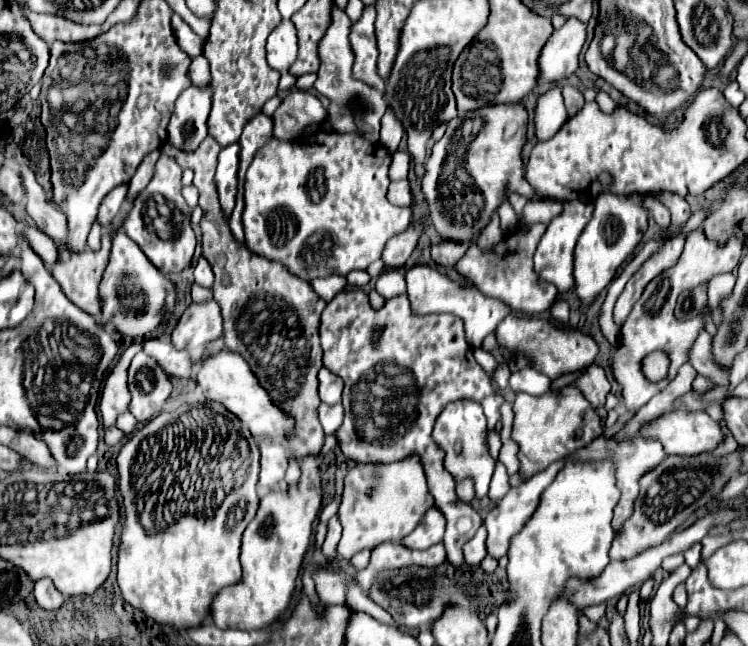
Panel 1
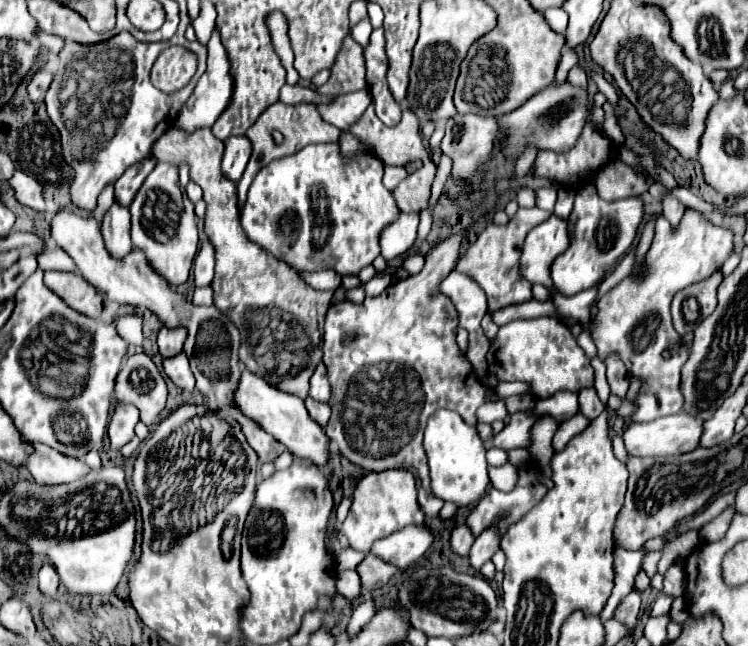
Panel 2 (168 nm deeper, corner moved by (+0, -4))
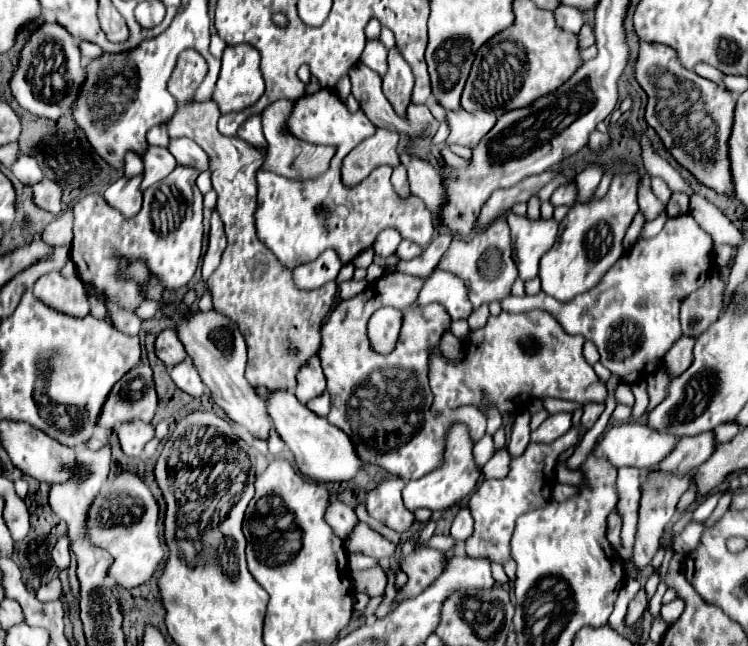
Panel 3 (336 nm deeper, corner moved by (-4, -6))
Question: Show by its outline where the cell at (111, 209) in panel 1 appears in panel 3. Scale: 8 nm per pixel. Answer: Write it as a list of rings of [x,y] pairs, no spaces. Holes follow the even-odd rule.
[[[148,147],[142,159],[144,159],[144,177],[140,183],[140,191],[146,191],[148,185],[154,185],[156,181],[164,179],[176,167],[176,159],[170,155],[166,147]]]

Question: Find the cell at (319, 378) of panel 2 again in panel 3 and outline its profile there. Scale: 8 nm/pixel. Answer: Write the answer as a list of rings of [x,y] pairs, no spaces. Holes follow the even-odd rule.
[[[312,357],[312,359],[308,359],[308,365],[304,365],[298,373],[296,397],[298,397],[298,401],[306,403],[324,391],[326,391],[326,377],[322,373],[320,359]]]

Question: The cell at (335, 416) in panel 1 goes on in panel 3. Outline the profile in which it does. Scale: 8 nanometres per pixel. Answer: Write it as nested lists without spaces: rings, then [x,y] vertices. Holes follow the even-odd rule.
[[[322,393],[320,397],[314,397],[312,401],[308,401],[308,405],[306,405],[308,409],[312,409],[316,415],[320,415],[320,417],[326,417],[328,415],[328,411],[330,411],[330,395],[328,393]]]

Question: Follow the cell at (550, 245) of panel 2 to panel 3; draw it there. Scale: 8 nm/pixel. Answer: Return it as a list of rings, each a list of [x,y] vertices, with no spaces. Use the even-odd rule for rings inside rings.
[[[514,213],[506,215],[506,221],[516,237],[514,261],[522,281],[530,281],[538,275],[538,263],[554,247],[558,239],[558,223],[554,219],[530,221]]]

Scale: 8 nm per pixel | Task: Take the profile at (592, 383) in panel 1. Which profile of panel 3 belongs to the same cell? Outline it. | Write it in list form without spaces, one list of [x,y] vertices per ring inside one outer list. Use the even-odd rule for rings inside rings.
[[[584,403],[582,425],[584,425],[586,429],[590,429],[590,427],[596,423],[596,419],[602,415],[602,411],[604,411],[604,403]]]

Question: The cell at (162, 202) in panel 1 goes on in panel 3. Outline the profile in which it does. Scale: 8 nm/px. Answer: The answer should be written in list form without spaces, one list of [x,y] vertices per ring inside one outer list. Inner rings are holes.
[[[178,165],[164,181],[148,187],[144,191],[144,205],[140,209],[140,213],[134,219],[125,219],[119,211],[110,207],[104,197],[100,195],[86,195],[82,197],[76,205],[74,205],[74,239],[72,239],[72,261],[76,265],[78,277],[92,287],[100,287],[108,293],[108,303],[106,307],[110,309],[110,317],[114,321],[114,327],[126,335],[138,335],[142,321],[132,313],[134,307],[140,305],[140,293],[136,289],[136,285],[132,283],[120,283],[114,277],[114,269],[118,267],[118,263],[114,263],[116,259],[112,255],[122,255],[128,259],[146,259],[148,267],[164,279],[164,285],[168,289],[172,287],[182,287],[186,285],[198,267],[200,255],[202,255],[202,193],[196,189],[194,181],[196,181],[196,171],[190,167],[182,167]]]

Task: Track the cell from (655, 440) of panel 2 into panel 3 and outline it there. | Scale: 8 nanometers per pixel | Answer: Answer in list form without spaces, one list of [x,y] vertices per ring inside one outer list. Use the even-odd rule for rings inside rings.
[[[630,421],[630,423],[622,423],[622,425],[612,427],[598,441],[596,453],[598,455],[606,455],[612,461],[612,465],[616,465],[616,467],[632,465],[632,467],[638,467],[638,469],[652,469],[652,467],[662,463],[672,453],[672,449],[676,447],[678,441],[680,441],[680,437],[676,437],[676,435],[672,435],[668,431],[658,431],[658,429],[648,427],[648,425]]]

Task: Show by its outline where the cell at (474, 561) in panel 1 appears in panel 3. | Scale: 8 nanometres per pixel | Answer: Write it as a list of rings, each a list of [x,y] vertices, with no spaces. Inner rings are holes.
[[[460,509],[454,523],[452,523],[452,529],[450,529],[450,535],[452,539],[456,541],[466,541],[474,531],[474,521],[472,521],[472,515],[468,513],[468,509]]]

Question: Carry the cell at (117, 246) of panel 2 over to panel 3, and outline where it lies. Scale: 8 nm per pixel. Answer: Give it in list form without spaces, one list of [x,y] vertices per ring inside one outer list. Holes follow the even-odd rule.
[[[140,175],[134,179],[120,177],[104,191],[104,199],[108,201],[110,207],[120,211],[122,217],[128,217],[128,219],[136,217],[142,207],[142,193],[138,185],[140,185]]]

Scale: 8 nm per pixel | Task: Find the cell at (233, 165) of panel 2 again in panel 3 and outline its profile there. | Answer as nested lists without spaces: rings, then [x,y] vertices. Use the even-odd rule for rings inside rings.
[[[260,115],[248,117],[248,119],[240,125],[236,137],[242,139],[242,141],[246,141],[248,145],[252,145],[254,149],[264,151],[264,149],[266,149],[266,141],[264,141],[264,135],[262,135],[262,129],[260,129]]]

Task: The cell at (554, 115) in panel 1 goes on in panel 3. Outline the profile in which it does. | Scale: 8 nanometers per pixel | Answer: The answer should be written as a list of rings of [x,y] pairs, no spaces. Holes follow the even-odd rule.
[[[584,25],[580,29],[580,33],[578,33],[578,49],[584,51],[590,45],[594,45],[594,33],[592,33],[592,29],[588,25]]]

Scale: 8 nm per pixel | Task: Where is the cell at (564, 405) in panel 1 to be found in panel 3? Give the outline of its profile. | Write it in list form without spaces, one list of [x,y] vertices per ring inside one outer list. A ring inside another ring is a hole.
[[[484,435],[480,441],[474,443],[474,461],[482,467],[492,455],[496,453],[496,447],[494,447],[494,441],[492,441],[492,435]]]

